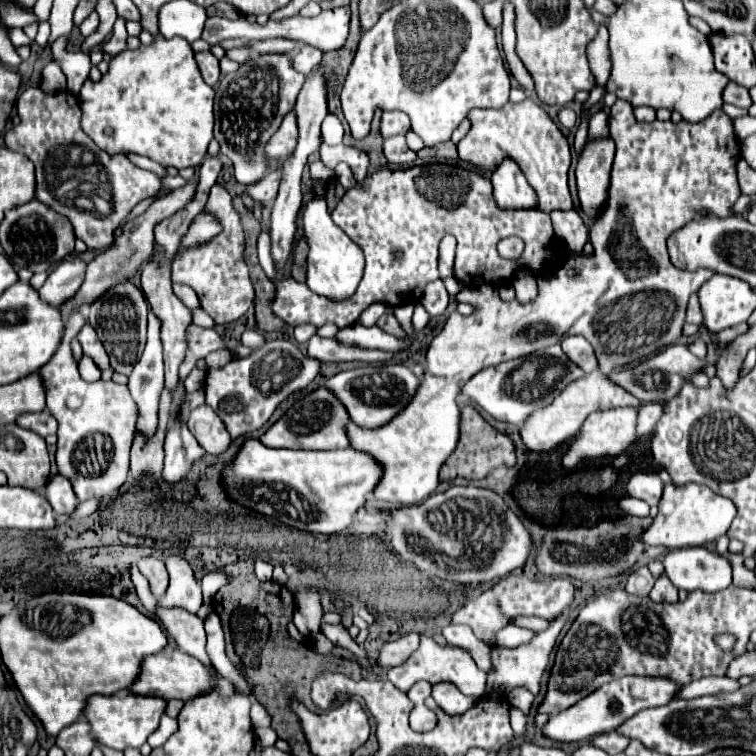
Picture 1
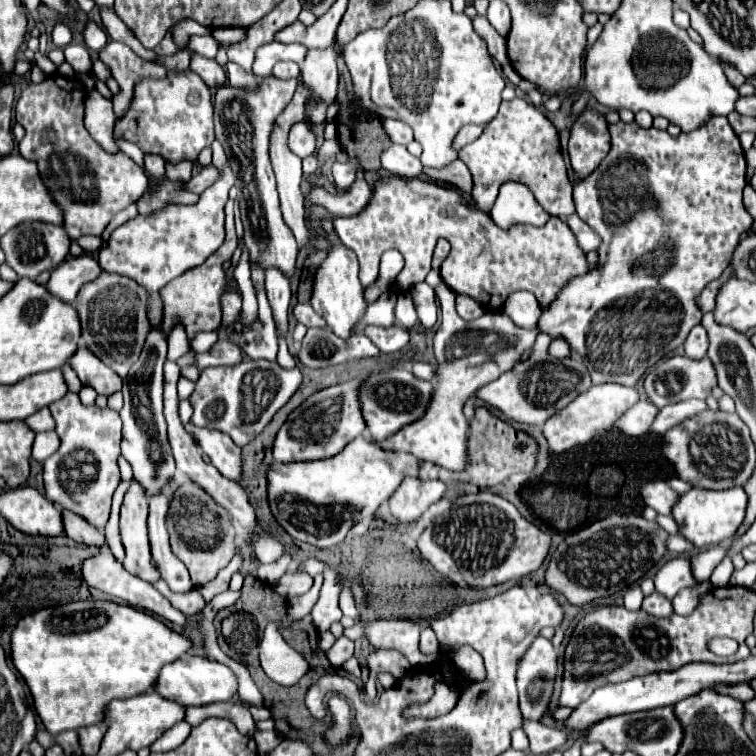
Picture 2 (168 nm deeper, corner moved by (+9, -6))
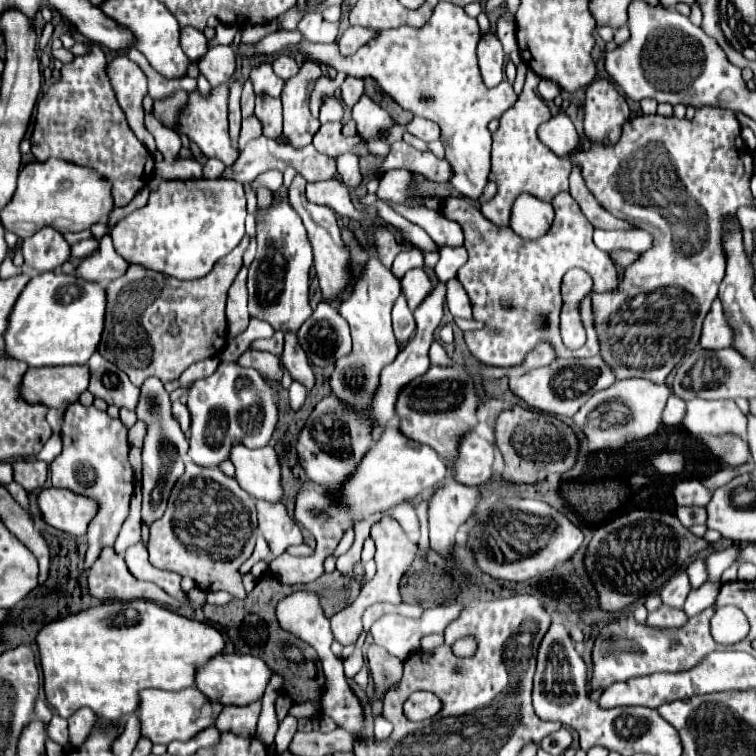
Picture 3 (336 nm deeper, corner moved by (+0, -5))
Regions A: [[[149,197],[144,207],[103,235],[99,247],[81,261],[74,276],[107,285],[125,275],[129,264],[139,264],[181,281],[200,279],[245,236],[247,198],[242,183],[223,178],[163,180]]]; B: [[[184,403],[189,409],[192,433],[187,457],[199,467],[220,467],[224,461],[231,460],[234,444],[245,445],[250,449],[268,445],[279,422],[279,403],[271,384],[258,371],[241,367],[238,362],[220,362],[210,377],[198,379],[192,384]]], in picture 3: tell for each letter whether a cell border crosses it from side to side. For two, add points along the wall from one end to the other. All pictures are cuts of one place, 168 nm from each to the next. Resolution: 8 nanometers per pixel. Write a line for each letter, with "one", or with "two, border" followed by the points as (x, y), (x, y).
A: two, border (109, 233), (113, 248), (128, 264)
B: one

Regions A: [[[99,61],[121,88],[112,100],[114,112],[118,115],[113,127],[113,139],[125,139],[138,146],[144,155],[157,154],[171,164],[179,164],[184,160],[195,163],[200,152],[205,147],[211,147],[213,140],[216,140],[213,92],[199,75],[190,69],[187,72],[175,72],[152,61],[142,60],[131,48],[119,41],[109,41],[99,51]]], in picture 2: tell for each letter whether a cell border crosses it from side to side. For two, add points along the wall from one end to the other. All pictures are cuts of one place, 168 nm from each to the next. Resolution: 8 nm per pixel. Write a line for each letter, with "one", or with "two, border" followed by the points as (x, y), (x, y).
A: two, border (166, 69), (162, 77), (142, 75), (132, 87), (129, 103), (118, 115)

